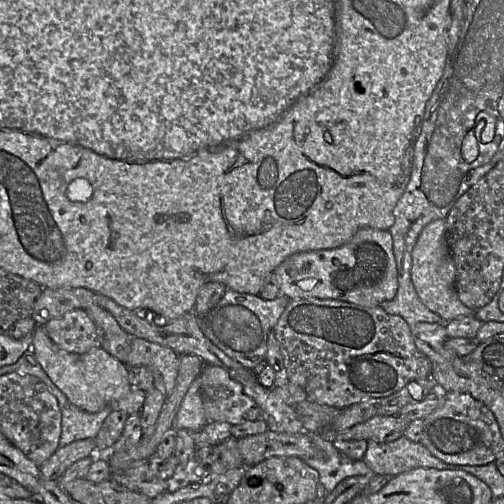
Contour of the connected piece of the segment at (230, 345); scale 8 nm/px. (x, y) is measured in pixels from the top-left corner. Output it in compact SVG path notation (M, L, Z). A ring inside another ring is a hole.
M226 288L220 301L205 315L197 316L203 334L232 359L252 370L266 359L268 335L289 303L285 295L265 300L259 295Z

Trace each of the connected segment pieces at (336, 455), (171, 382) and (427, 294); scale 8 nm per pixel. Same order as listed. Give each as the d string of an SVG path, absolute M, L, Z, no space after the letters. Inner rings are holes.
M306 432L323 452L323 458L302 459L307 465L319 472L320 483L325 487L326 494L332 492L343 480L353 476L375 476L364 460L352 460L339 451L333 443L322 437L320 433Z
M130 336L130 352L124 363L127 367L147 367L153 375L154 388L168 397L175 386L179 357L169 347Z
M446 218L432 221L421 231L413 249L411 276L421 301L446 321L475 315L476 311L465 306L456 292L456 267L446 242Z

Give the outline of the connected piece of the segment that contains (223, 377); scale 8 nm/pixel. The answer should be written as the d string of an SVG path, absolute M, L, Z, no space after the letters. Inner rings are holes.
M204 364L200 392L208 422L227 422L232 426L262 418L262 410L245 394L243 386L223 368Z

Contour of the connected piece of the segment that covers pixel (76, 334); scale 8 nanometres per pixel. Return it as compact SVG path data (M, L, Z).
M82 308L49 320L43 328L57 346L69 353L82 354L100 347L95 324Z

